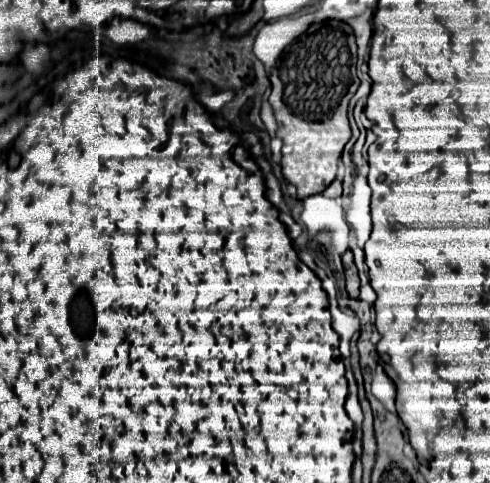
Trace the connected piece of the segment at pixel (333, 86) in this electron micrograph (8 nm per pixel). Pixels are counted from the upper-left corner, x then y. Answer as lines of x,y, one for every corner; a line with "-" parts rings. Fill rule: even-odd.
326,21
312,27
298,41
294,41
280,63
270,75
272,93
268,97
274,117
278,123
276,137
282,139
282,175
288,183
296,187
296,197
306,199
310,195
322,193
334,179
338,171
338,161
344,145
350,141
348,125
348,101
356,93
360,81
356,77
356,39
350,25
342,21

